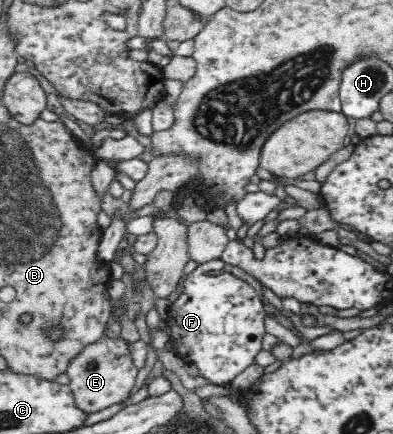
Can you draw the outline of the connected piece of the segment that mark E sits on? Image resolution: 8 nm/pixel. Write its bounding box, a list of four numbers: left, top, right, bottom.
[67,335,137,413]

